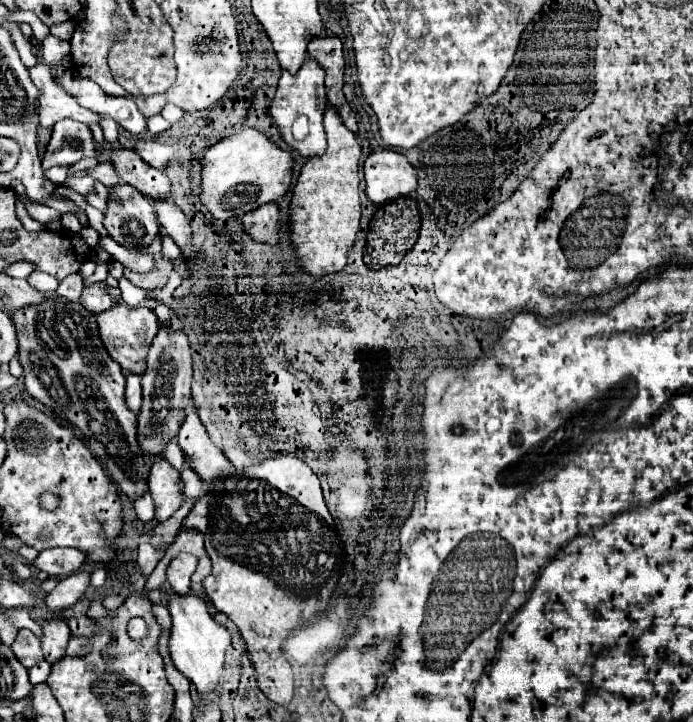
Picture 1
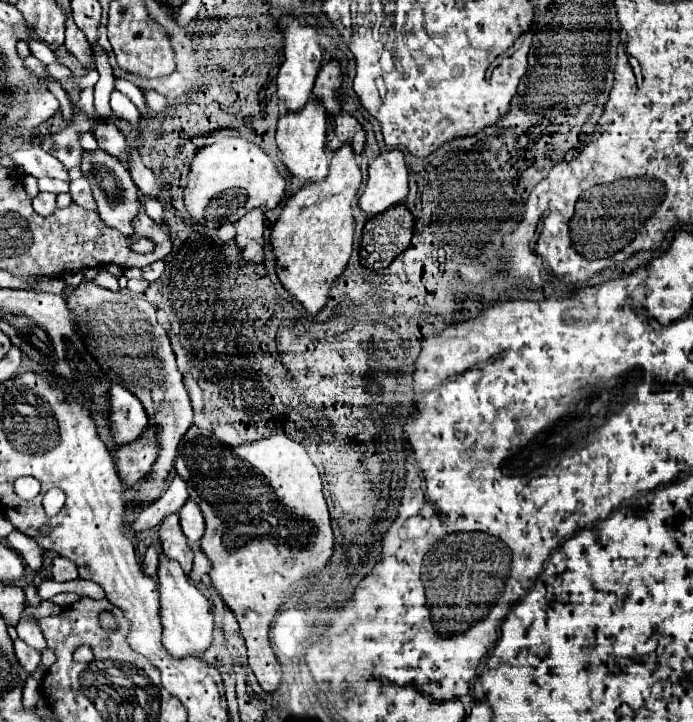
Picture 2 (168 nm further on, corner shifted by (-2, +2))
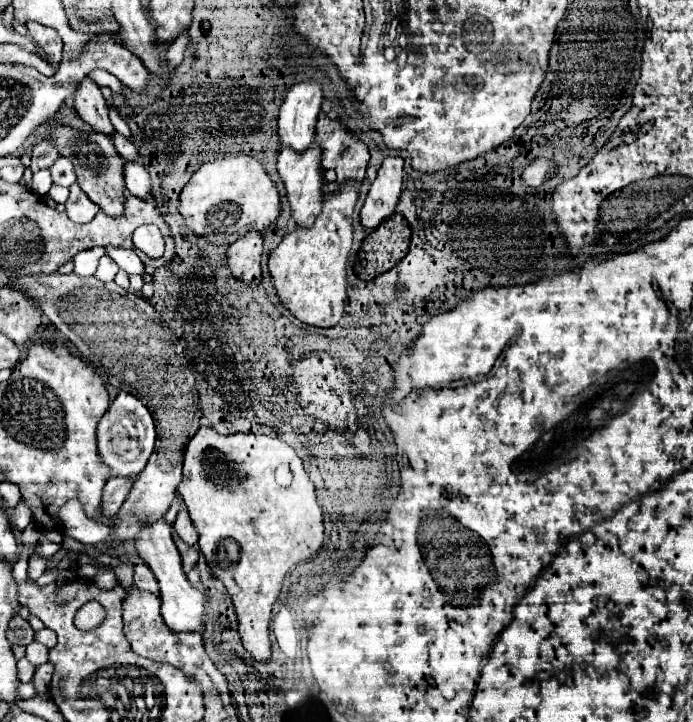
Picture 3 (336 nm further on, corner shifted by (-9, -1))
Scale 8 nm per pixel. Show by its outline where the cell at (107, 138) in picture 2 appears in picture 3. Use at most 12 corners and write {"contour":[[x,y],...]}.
{"contour":[[84,77],[74,107],[94,131],[116,135],[100,87]]}

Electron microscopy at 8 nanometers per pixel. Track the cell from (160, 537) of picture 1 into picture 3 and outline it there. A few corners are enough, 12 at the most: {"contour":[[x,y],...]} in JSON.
{"contour":[[146,563],[134,567],[134,583],[158,593],[158,581]]}

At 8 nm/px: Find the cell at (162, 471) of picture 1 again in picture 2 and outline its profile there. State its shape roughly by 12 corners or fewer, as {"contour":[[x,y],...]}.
{"contour":[[177,514],[163,520],[159,538],[163,552],[177,560],[185,574],[193,552],[181,532]]}

